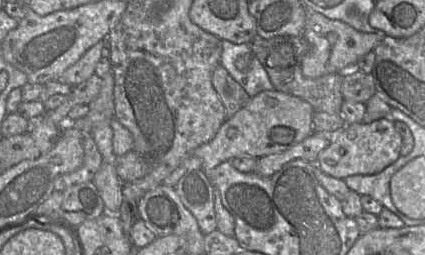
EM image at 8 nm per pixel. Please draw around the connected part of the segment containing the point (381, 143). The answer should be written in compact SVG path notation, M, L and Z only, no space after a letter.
M390 117L369 124L347 124L332 140L329 148L316 163L327 175L345 180L354 175L374 175L396 162L401 157L403 140Z

